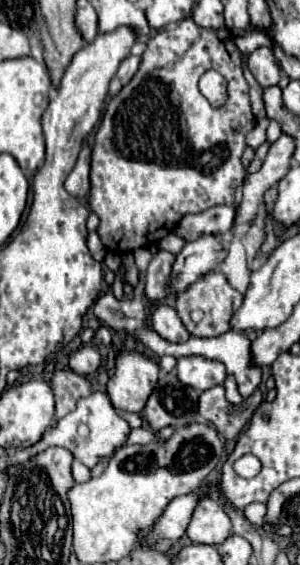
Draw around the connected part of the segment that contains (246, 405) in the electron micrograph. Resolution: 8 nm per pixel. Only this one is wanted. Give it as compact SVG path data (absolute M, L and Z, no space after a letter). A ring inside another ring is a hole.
M213 386L213 388L205 390L199 398L199 414L207 422L213 422L213 426L219 430L219 434L223 438L231 440L249 422L249 418L253 416L253 412L261 404L261 400L263 400L263 394L257 388L249 398L243 398L241 404L231 404L225 398L225 388Z

